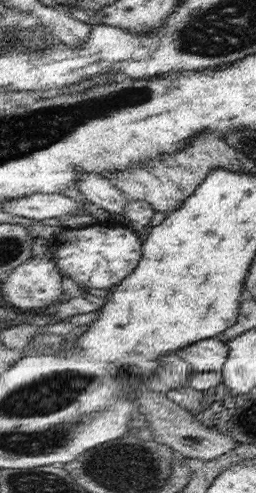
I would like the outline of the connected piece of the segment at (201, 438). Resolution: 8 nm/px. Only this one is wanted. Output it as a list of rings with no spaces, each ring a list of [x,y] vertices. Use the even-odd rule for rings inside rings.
[[[150,387],[142,389],[142,396],[137,400],[140,411],[144,414],[149,426],[153,430],[154,438],[158,442],[170,445],[176,454],[187,458],[199,458],[204,462],[210,462],[221,454],[226,454],[239,445],[230,435],[219,430],[208,428],[202,424],[191,412],[184,410],[177,402],[174,402],[167,392],[158,393]]]

